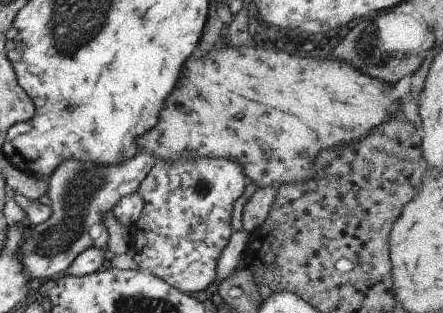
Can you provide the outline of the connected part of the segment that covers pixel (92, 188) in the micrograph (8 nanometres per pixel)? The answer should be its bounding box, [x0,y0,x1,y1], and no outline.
[18,151,155,285]

